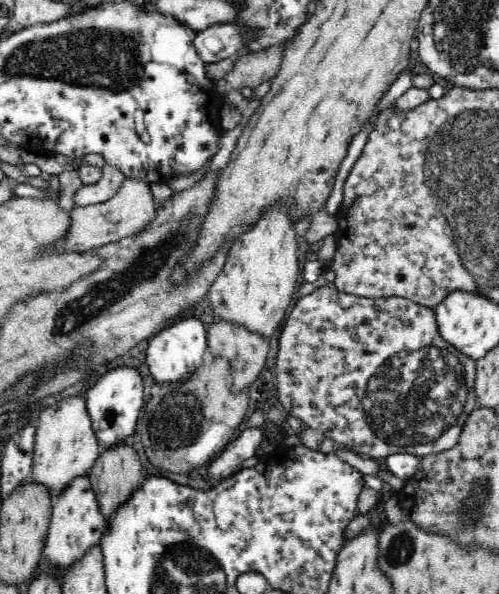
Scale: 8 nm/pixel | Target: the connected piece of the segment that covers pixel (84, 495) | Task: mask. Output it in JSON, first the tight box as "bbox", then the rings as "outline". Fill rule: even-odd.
{"bbox":[42,474,105,569],"outline":[[[88,474],[77,475],[64,491],[53,501],[50,525],[45,539],[42,555],[45,555],[45,565],[57,569],[69,568],[79,557],[89,551],[89,547],[100,543],[105,529],[105,519],[97,502],[97,494],[93,492]]]}

